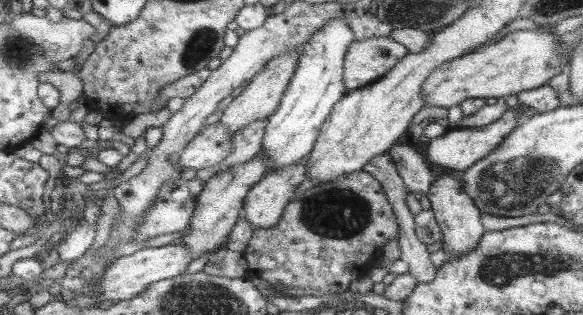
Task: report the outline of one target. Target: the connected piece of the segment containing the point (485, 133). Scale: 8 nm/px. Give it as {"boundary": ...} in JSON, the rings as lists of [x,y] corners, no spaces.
{"boundary":[[[505,109],[497,120],[482,127],[471,127],[447,129],[442,135],[435,137],[429,142],[428,162],[441,168],[451,169],[460,174],[465,169],[469,169],[481,158],[486,157],[493,149],[497,148],[502,141],[506,140],[510,132],[524,119],[521,112],[515,109]]]}

